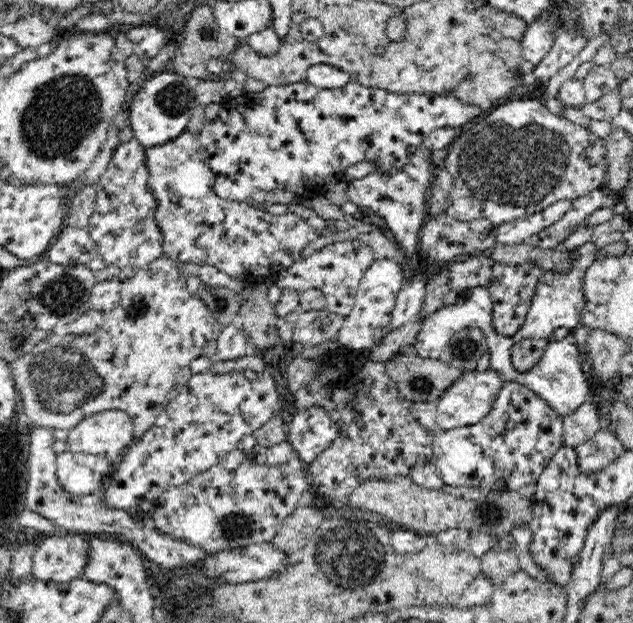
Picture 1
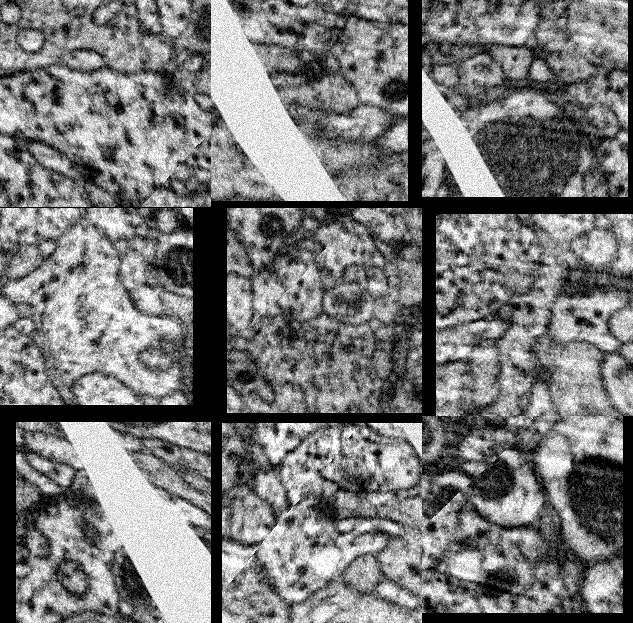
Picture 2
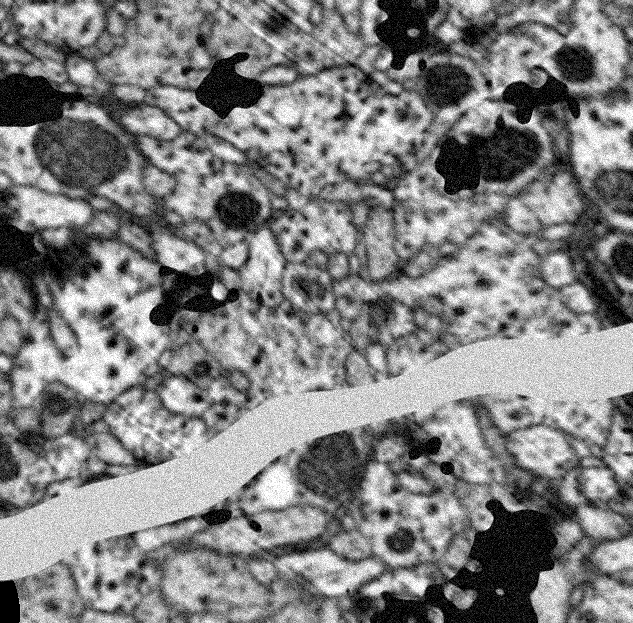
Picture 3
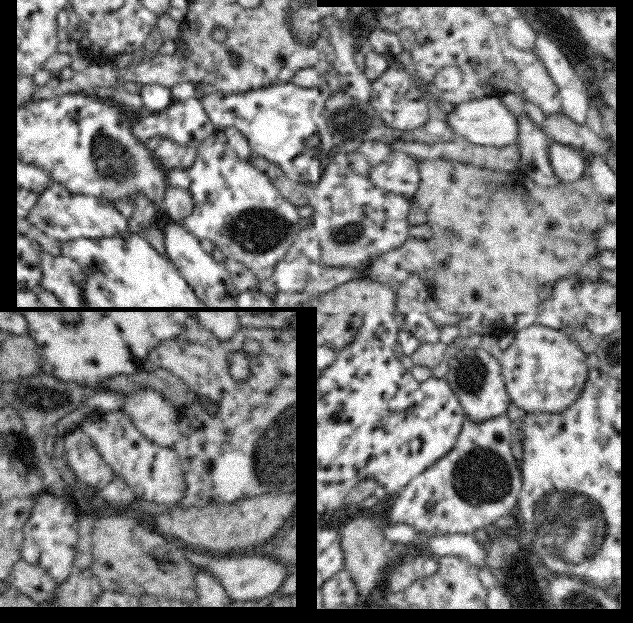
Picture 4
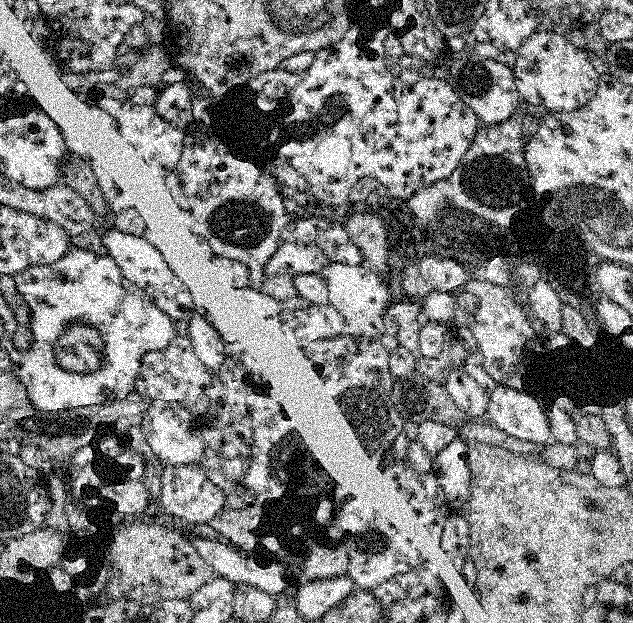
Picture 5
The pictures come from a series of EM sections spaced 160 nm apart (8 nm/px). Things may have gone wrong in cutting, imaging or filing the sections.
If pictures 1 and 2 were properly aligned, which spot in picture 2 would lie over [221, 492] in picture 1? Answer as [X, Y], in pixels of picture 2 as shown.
[446, 270]

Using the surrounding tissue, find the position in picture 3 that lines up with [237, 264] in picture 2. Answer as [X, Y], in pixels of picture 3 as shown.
[196, 238]

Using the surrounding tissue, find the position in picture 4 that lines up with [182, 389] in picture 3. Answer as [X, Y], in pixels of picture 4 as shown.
[158, 403]

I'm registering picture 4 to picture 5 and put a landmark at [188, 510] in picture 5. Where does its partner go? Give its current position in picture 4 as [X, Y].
[158, 505]

